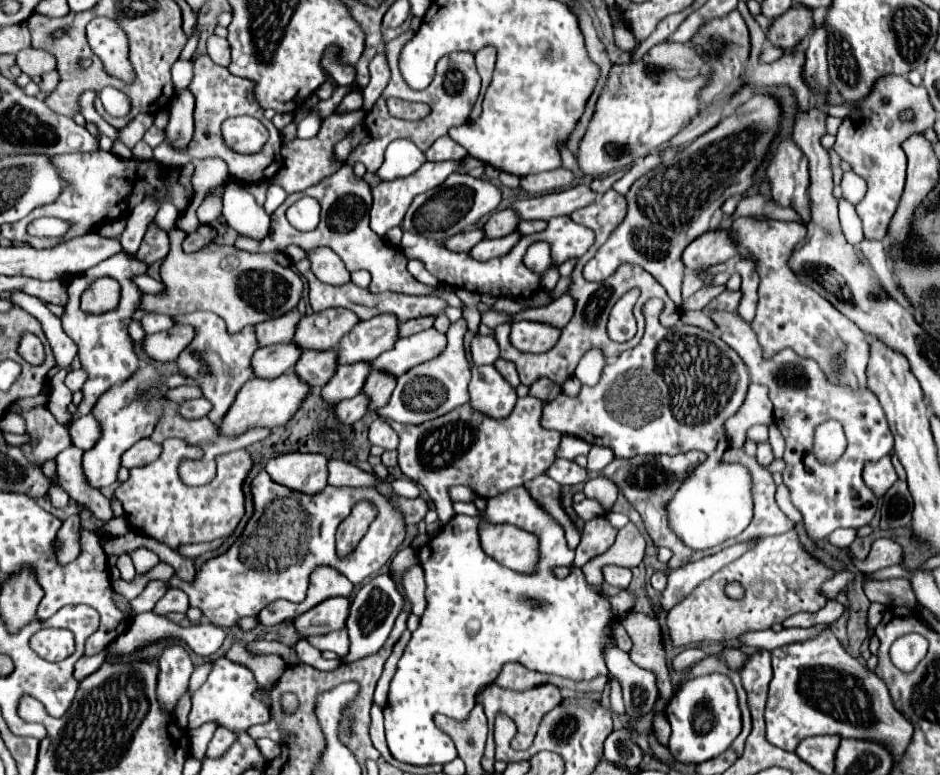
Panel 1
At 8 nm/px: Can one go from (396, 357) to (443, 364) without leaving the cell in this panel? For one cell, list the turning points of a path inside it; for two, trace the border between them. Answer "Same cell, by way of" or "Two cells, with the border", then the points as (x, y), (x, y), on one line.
Two cells, with the border (397, 378), (407, 373), (412, 367), (421, 365), (424, 361), (430, 361), (431, 358), (437, 357), (442, 353), (447, 343), (445, 334)

